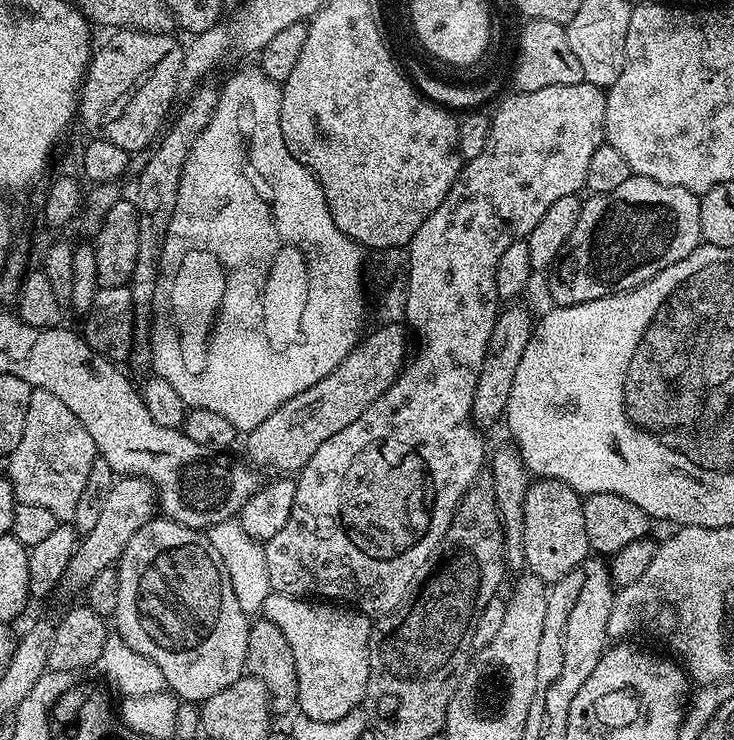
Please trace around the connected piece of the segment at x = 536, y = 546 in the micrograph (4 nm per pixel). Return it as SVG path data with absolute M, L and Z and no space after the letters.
M536 478L529 483L524 503L524 555L522 560L523 563L528 563L527 571L544 581L545 585L557 584L562 578L566 578L566 574L574 571L581 562L589 559L586 518L582 518L583 505L580 493L560 480Z

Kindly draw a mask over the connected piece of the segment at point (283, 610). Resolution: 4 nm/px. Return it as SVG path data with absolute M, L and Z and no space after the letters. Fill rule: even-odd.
M269 591L263 619L274 622L294 650L298 670L298 712L314 722L338 722L350 710L361 707L368 681L368 643L373 621L351 606L313 602L308 598Z

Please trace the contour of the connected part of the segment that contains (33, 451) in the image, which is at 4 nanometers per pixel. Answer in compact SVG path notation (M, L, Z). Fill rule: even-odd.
M33 388L30 406L26 406L22 442L18 442L6 460L6 475L17 501L30 506L43 506L54 514L58 522L71 522L96 457L94 438L90 438L86 426L78 422L78 417L59 398L54 398L50 390Z

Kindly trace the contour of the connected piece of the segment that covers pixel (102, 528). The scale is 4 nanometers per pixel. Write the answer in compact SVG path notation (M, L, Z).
M122 476L113 482L113 488L107 495L98 522L94 530L82 536L77 543L74 554L70 558L70 566L66 566L63 587L87 589L90 582L102 570L113 567L126 550L126 542L146 526L146 522L154 519L158 512L156 489L150 480L142 476Z

